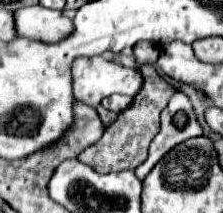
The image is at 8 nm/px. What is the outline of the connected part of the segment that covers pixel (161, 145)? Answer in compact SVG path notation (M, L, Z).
M175 92L169 104L161 112L161 130L149 146L149 156L137 168L135 174L139 174L139 178L143 180L149 174L149 170L155 166L155 162L159 162L159 158L163 158L173 146L201 134L203 134L203 126L197 120L189 96L183 92Z

